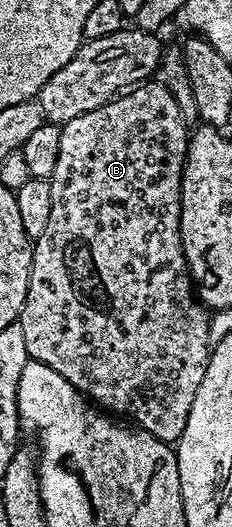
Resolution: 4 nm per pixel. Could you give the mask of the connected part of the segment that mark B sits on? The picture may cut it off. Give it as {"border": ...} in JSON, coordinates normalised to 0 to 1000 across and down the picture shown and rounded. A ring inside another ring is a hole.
{"border":[[[681,157],[586,161],[491,190],[422,201],[414,209],[336,218],[267,239],[263,287],[246,294],[246,317],[211,340],[228,362],[228,402],[211,408],[194,438],[177,438],[142,465],[125,545],[73,611],[91,620],[91,636],[108,636],[108,666],[129,683],[228,696],[246,712],[315,727],[315,734],[388,755],[414,770],[483,786],[534,784],[569,791],[586,799],[569,801],[612,820],[651,822],[677,835],[724,841],[767,839],[772,827],[797,818],[797,803],[815,803],[815,780],[832,780],[832,757],[849,757],[866,719],[884,719],[892,679],[909,676],[918,660],[918,649],[901,643],[909,603],[845,550],[823,550],[832,528],[815,516],[806,486],[789,480],[780,378],[810,266],[815,237],[763,203],[763,188],[746,188],[720,167]]]}

